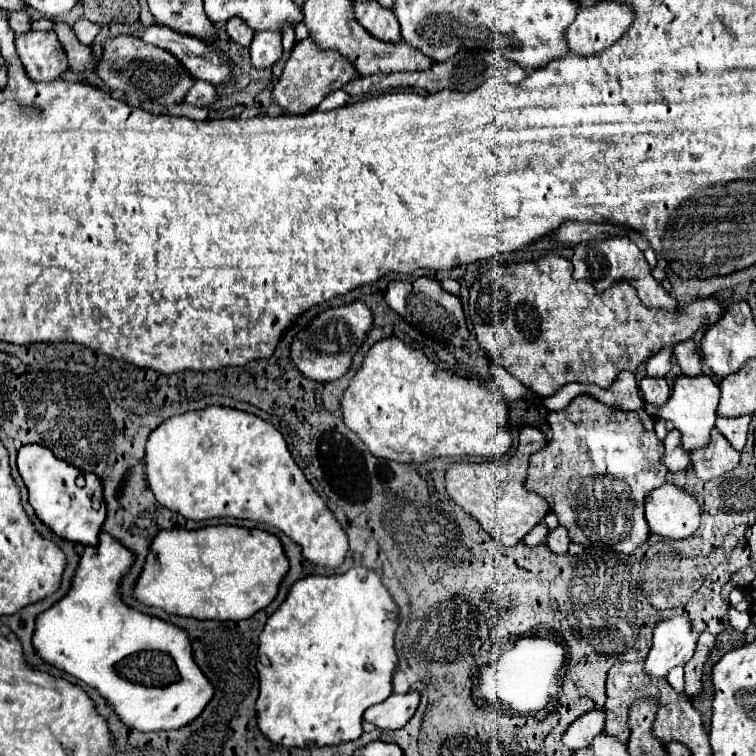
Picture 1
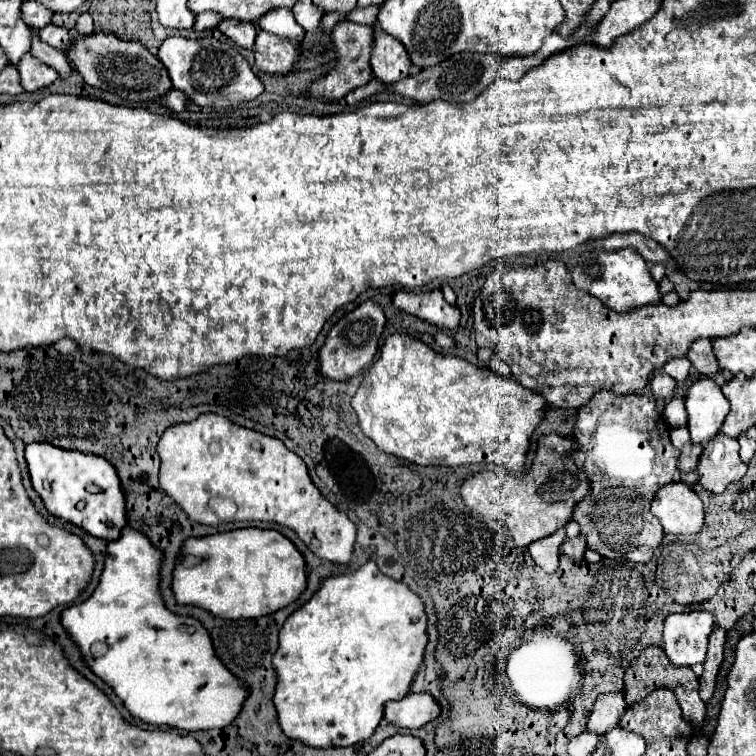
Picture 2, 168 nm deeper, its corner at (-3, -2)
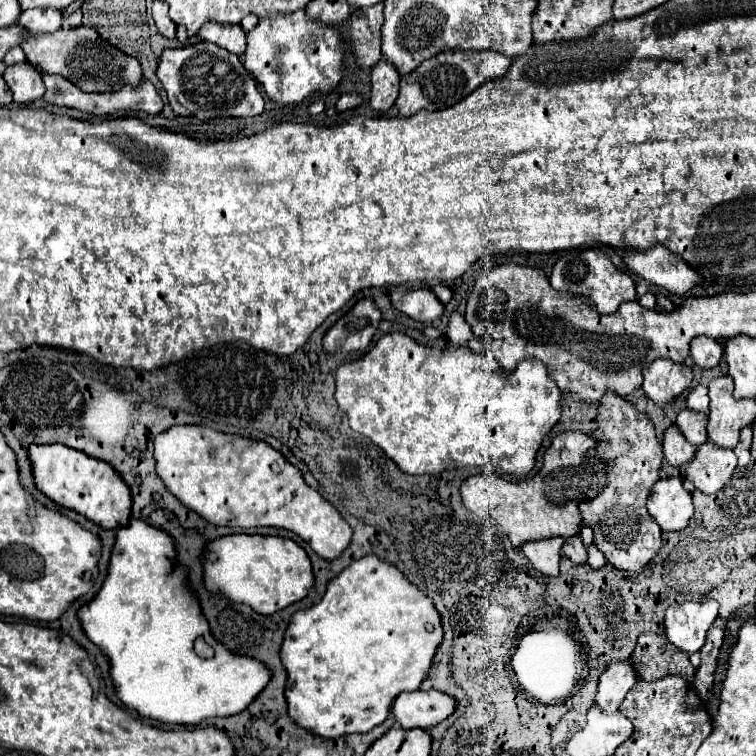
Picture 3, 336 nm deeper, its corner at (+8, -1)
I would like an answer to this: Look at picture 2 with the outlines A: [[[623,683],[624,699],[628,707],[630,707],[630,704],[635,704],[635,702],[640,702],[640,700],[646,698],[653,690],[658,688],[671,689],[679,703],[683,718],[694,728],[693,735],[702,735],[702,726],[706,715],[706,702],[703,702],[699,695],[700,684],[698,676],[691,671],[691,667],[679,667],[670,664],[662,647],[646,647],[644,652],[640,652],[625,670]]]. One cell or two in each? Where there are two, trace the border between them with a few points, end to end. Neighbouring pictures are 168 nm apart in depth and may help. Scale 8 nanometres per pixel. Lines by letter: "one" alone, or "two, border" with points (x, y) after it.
A: one

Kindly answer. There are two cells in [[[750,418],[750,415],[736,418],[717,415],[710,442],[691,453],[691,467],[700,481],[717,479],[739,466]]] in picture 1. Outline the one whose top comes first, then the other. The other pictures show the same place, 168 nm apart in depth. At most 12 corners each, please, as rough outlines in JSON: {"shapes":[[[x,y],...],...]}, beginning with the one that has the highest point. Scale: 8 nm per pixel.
{"shapes":[[[750,415],[724,418],[715,427],[738,453],[745,447]],[[711,430],[710,442],[691,453],[700,481],[739,466],[741,453]]]}

